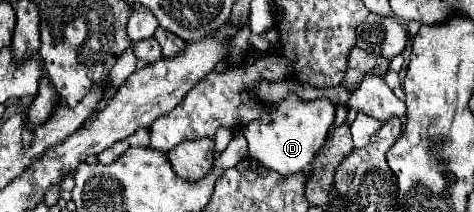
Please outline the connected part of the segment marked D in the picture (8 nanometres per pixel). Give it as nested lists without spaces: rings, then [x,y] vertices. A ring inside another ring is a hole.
[[[289,95],[287,99],[277,103],[277,111],[273,111],[273,115],[265,115],[261,123],[249,123],[249,127],[245,127],[243,133],[249,141],[249,155],[255,161],[279,173],[281,177],[289,177],[295,173],[303,173],[311,167],[315,153],[327,141],[327,133],[333,121],[335,107],[329,99],[301,101],[297,95]]]

